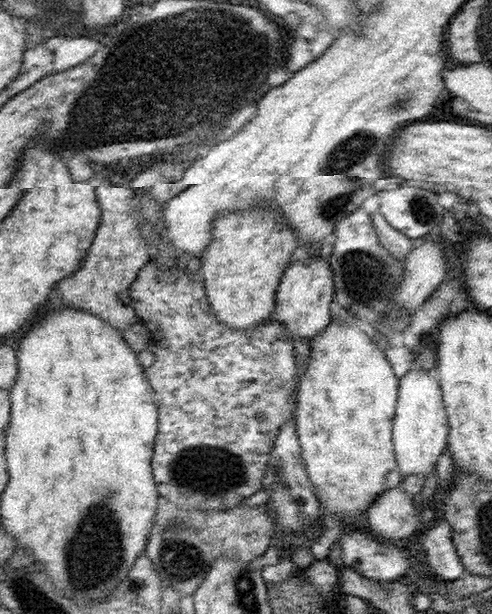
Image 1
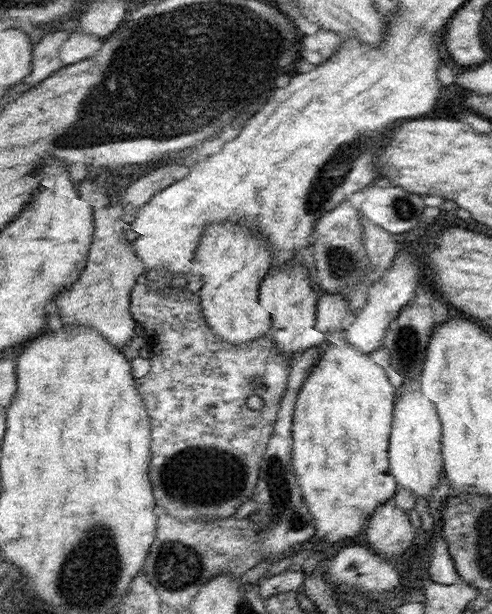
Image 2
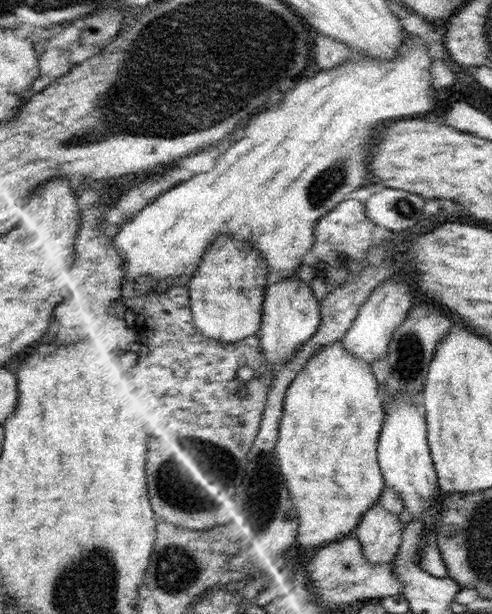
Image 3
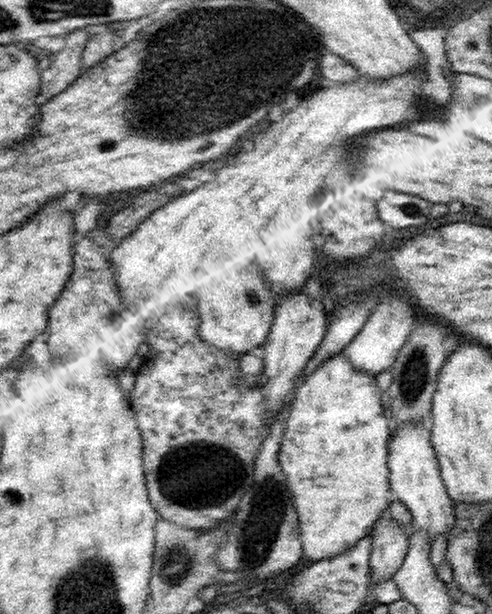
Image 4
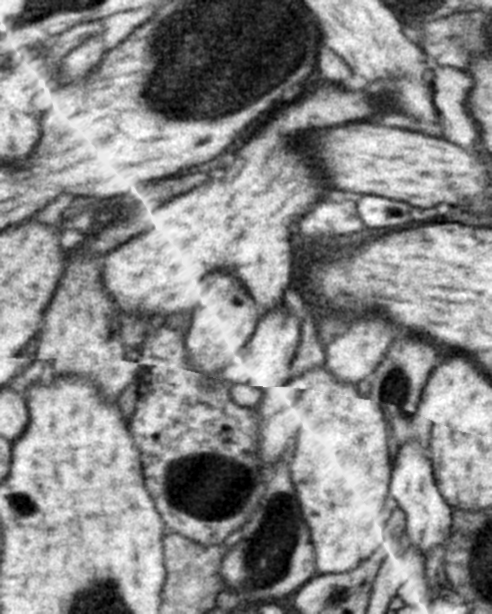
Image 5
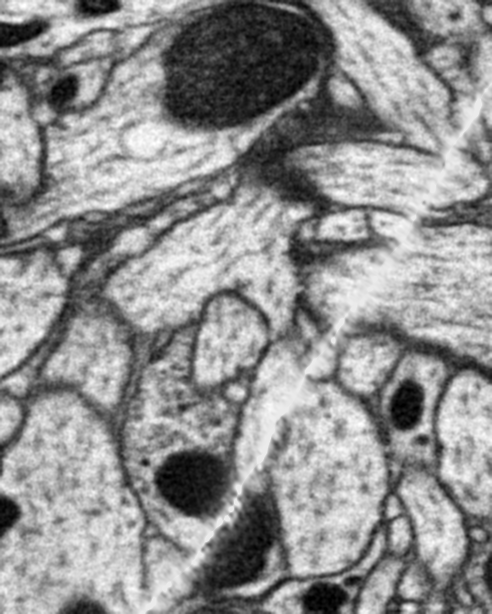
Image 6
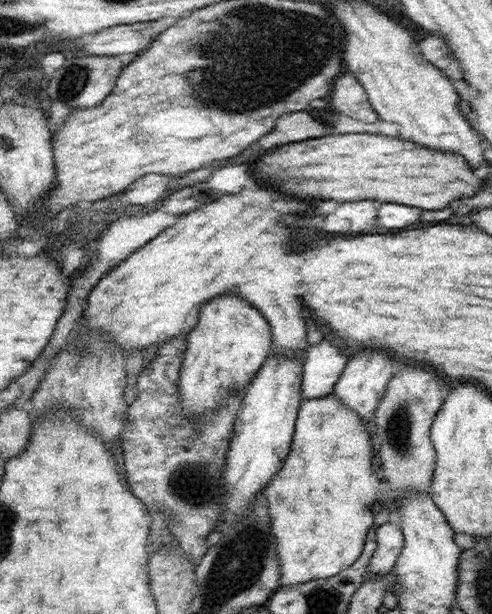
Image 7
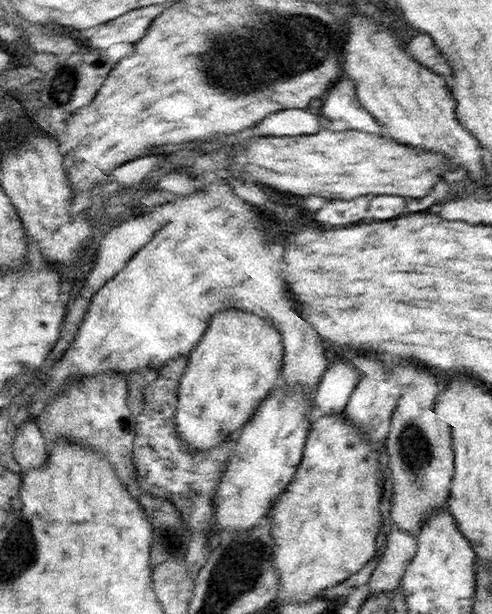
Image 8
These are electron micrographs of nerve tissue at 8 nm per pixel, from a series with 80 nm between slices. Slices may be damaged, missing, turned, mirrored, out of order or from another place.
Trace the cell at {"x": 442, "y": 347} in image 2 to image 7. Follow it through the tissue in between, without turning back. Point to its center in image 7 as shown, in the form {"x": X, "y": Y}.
{"x": 481, "y": 484}

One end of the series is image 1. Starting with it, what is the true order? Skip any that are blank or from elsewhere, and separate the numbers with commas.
1, 2, 3, 4, 5, 6, 7, 8

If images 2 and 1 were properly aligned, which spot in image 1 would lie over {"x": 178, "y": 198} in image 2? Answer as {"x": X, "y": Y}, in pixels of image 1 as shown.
{"x": 196, "y": 202}

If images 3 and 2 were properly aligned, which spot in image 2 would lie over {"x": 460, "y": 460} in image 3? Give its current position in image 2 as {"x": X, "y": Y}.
{"x": 471, "y": 469}

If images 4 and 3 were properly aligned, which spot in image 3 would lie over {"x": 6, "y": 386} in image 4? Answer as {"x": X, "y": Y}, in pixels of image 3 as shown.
{"x": 13, "y": 387}

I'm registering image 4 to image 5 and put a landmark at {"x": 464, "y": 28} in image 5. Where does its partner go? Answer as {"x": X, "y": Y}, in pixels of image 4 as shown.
{"x": 479, "y": 36}

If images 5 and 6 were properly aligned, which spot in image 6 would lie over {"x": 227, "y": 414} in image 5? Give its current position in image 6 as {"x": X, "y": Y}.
{"x": 220, "y": 408}

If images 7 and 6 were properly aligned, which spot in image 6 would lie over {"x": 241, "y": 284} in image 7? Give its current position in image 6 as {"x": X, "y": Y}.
{"x": 240, "y": 292}

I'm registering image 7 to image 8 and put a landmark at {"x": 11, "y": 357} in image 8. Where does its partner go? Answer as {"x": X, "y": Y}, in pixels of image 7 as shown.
{"x": 6, "y": 353}

